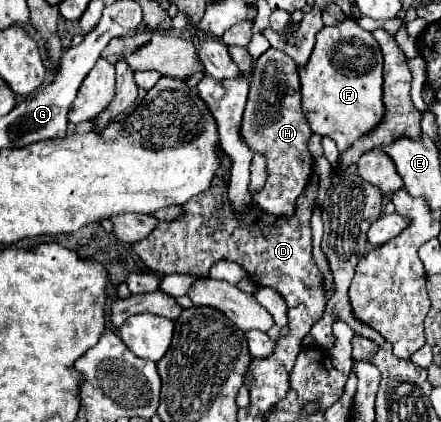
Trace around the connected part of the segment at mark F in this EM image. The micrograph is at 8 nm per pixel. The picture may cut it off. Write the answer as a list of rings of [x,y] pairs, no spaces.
[[[348,18],[340,26],[324,26],[316,34],[316,46],[314,52],[306,64],[306,68],[300,70],[300,84],[302,84],[302,110],[308,118],[308,124],[312,132],[330,136],[336,144],[340,154],[348,150],[356,140],[372,132],[380,122],[384,120],[384,58],[380,44],[372,36],[372,32],[362,30],[352,18]]]

